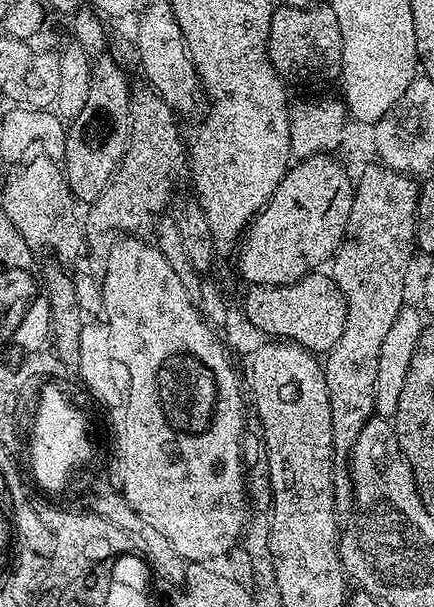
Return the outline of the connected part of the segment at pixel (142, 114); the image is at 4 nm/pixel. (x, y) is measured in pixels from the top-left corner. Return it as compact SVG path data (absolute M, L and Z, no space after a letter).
M143 87L135 88L130 94L130 142L126 144L126 154L122 156L122 161L116 167L108 187L95 201L89 202L90 209L84 213L84 241L88 246L88 257L90 253L89 268L95 274L102 275L106 272L106 254L110 251L111 242L106 241L109 233L113 235L146 235L146 232L155 228L159 217L163 216L171 208L172 200L170 196L174 193L174 188L181 183L182 177L188 173L188 145L178 134L178 121L176 111L165 101L156 90Z

